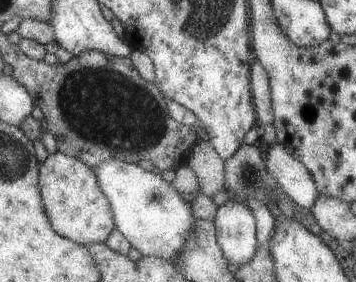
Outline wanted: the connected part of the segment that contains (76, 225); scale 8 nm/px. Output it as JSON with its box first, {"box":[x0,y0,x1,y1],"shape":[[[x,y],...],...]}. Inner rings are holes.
{"box":[39,151,114,245],"shape":[[[56,151],[39,162],[39,176],[44,212],[60,236],[81,245],[103,243],[108,238],[114,228],[110,204],[96,184],[95,172],[87,164]]]}

